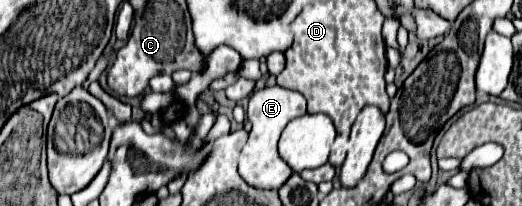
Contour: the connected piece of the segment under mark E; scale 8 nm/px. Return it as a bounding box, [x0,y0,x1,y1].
[238,86,306,190]

